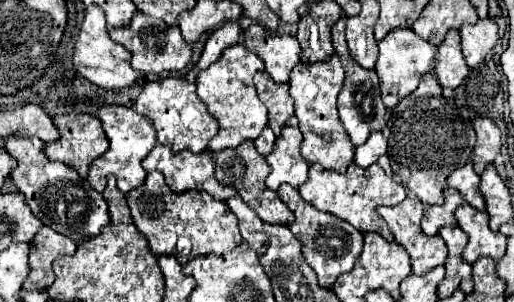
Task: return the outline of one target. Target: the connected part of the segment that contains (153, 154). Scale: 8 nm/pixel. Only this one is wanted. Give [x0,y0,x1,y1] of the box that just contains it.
[142,144,238,202]

